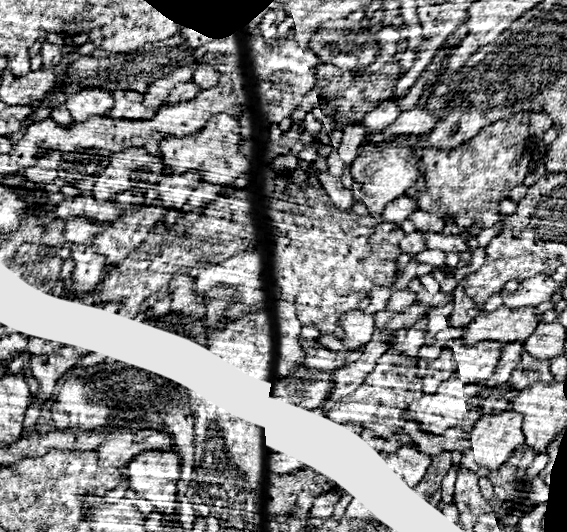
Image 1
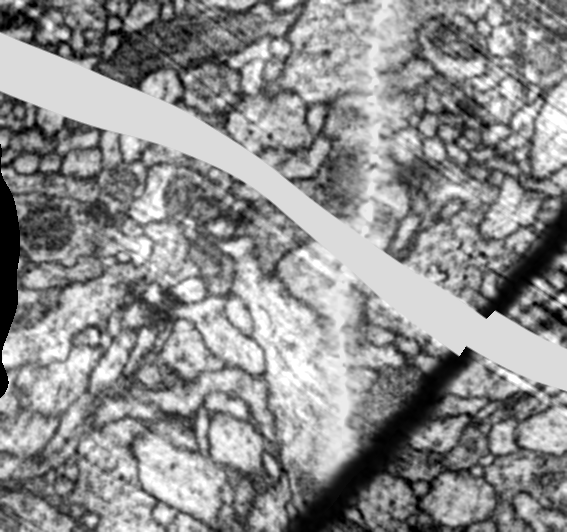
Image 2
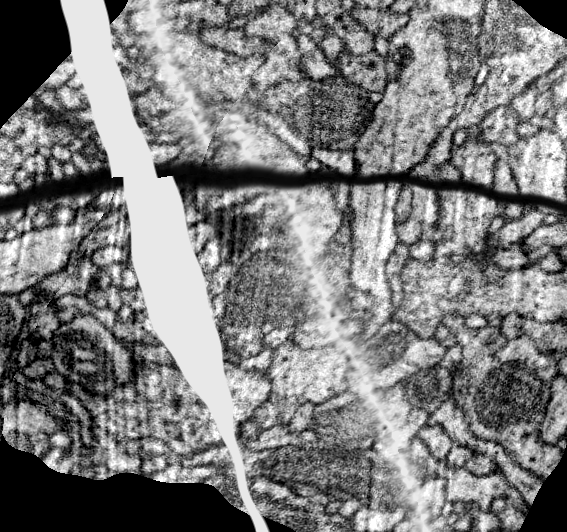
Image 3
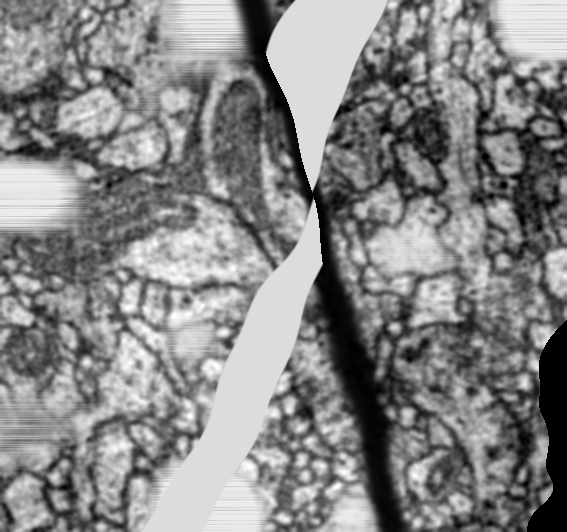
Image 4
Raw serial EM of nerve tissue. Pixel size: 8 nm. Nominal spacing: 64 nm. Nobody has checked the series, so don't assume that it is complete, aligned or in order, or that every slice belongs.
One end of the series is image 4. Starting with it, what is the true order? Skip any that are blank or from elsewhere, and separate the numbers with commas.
4, 1, 2, 3

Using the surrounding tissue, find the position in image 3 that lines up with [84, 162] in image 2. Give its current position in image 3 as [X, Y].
[438, 435]

